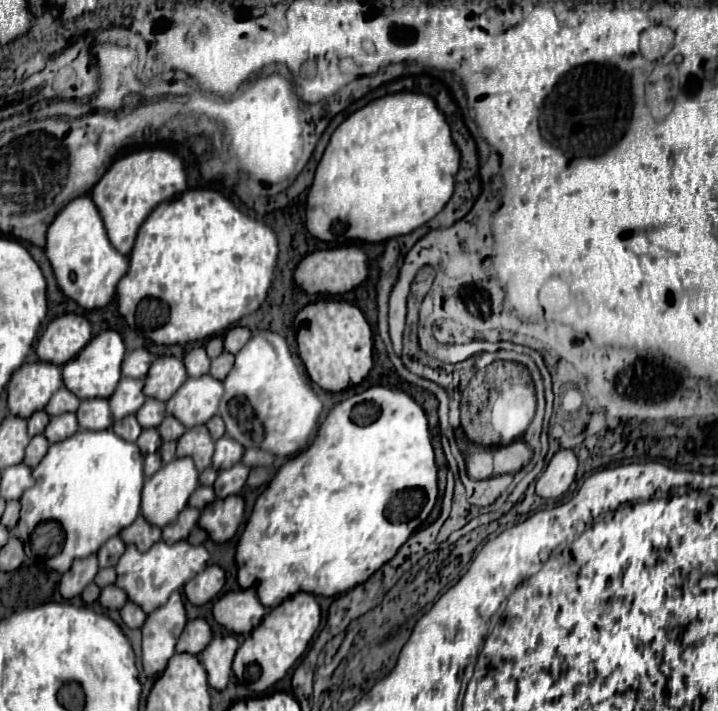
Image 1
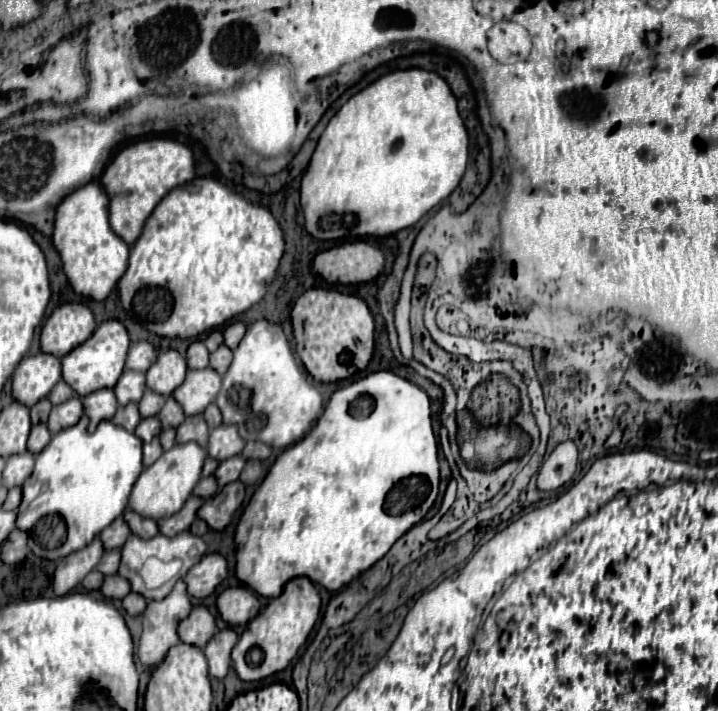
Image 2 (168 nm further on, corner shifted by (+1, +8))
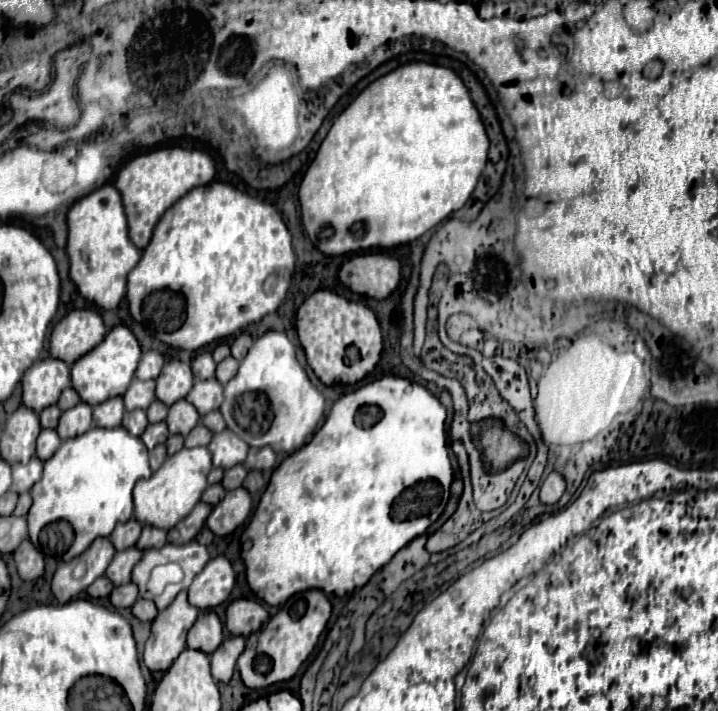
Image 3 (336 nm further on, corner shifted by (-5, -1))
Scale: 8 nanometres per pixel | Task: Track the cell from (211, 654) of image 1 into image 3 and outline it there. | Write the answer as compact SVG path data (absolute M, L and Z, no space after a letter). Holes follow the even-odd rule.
M232 636L220 644L220 648L210 656L212 664L212 676L218 682L230 682L238 656L244 652L244 638L242 636Z

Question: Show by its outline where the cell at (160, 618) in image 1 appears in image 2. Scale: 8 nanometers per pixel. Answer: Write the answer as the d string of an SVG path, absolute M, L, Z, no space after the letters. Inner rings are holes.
M176 581L172 593L160 601L148 601L142 615L144 631L140 637L138 659L142 665L156 667L166 657L166 651L174 647L180 639L176 627L188 617L192 605L186 593L186 583Z

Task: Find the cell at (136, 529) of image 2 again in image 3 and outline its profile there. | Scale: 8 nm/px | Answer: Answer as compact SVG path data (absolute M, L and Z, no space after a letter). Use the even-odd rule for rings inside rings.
M144 526L142 528L142 536L138 540L138 548L140 550L148 550L148 548L160 548L166 544L166 532L160 530L160 528L154 528L154 526Z

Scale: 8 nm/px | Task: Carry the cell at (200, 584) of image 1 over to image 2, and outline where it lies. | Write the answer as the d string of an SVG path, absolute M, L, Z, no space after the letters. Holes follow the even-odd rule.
M208 553L184 577L192 597L208 597L226 577L226 559L218 553Z

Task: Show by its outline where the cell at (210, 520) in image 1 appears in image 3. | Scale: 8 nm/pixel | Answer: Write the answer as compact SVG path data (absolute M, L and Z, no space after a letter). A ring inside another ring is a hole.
M246 488L230 490L220 504L212 508L212 514L206 520L206 526L216 536L232 534L252 512L252 500Z

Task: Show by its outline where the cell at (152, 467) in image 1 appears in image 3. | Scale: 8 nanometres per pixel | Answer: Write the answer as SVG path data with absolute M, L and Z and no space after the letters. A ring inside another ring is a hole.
M158 444L152 452L150 452L150 468L156 470L160 468L160 464L166 460L166 446L164 444Z

